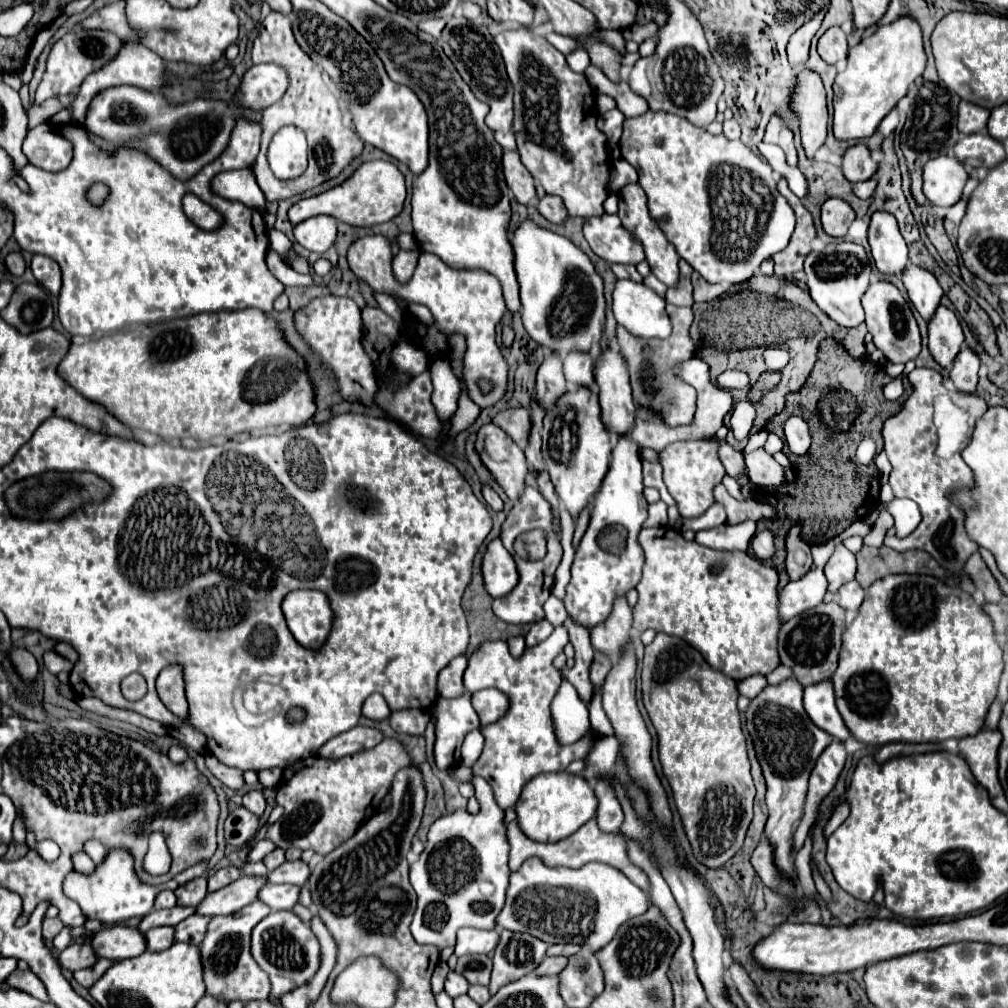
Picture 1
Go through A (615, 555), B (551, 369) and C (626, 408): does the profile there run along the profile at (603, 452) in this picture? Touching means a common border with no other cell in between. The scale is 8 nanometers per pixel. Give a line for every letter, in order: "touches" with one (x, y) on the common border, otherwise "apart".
A: touches (604, 475)
B: touches (558, 400)
C: touches (600, 416)

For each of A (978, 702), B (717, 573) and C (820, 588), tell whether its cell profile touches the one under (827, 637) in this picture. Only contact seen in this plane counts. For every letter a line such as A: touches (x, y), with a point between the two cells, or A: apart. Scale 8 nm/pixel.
A: touches (839, 651)
B: touches (777, 644)
C: touches (804, 611)

